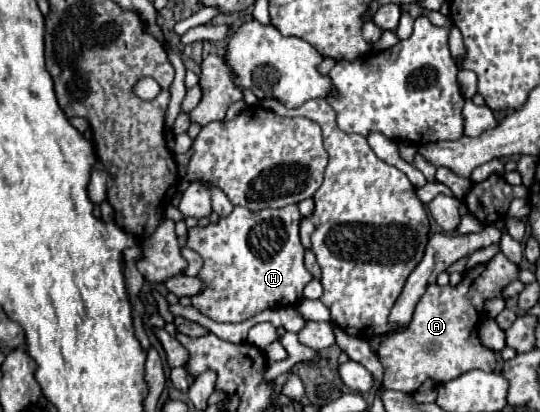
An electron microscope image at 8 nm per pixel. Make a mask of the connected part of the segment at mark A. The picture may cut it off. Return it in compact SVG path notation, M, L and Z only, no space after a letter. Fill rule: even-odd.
M503 253L491 261L467 269L459 285L427 287L427 293L415 305L415 315L407 331L388 336L378 349L379 361L385 369L383 387L403 393L415 393L427 379L443 385L471 369L493 371L497 357L485 349L477 337L477 327L483 321L483 305L487 299L503 297L501 291L519 277L519 265L511 263Z

